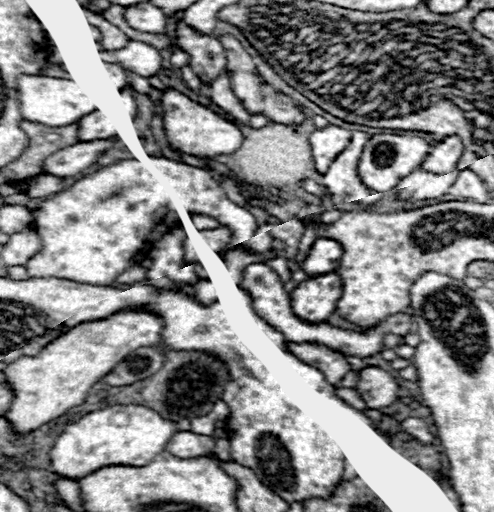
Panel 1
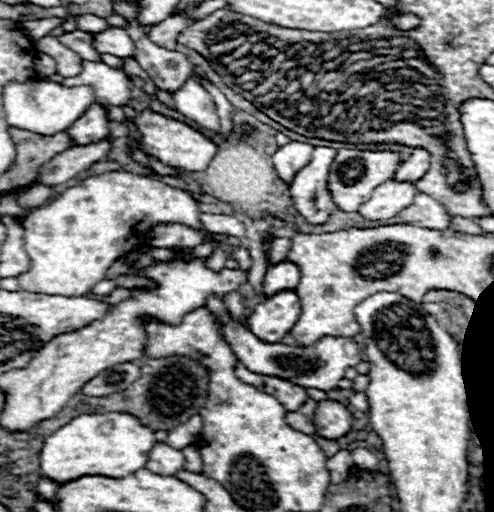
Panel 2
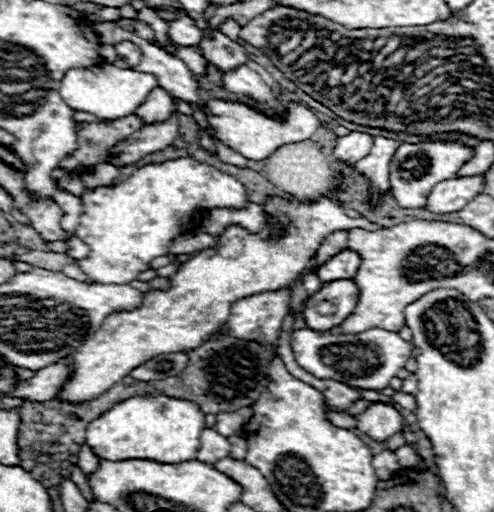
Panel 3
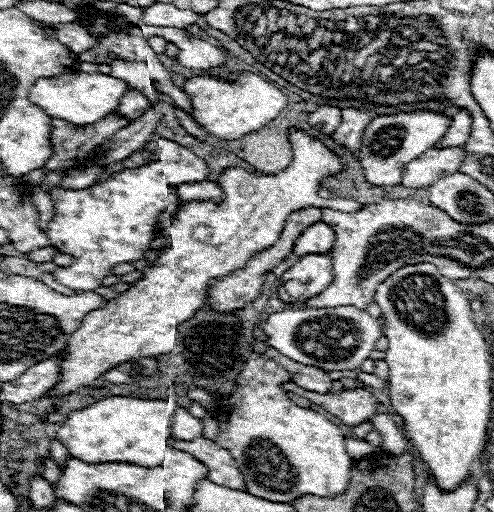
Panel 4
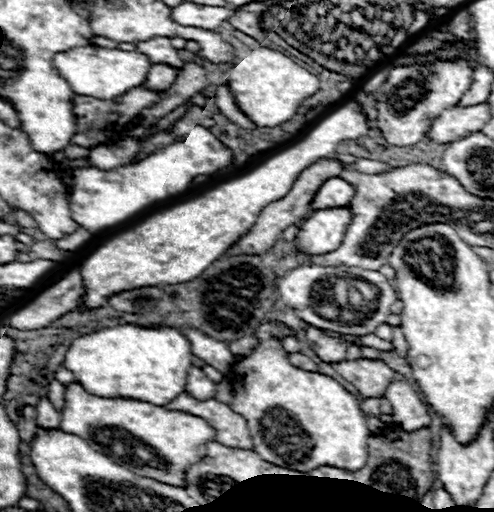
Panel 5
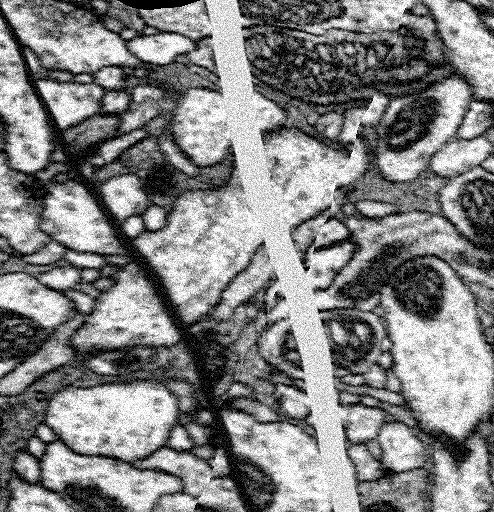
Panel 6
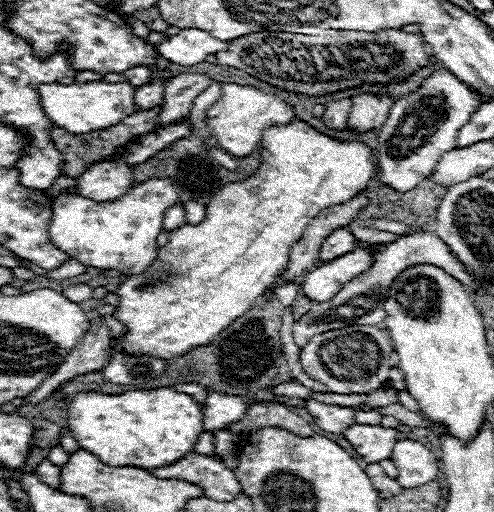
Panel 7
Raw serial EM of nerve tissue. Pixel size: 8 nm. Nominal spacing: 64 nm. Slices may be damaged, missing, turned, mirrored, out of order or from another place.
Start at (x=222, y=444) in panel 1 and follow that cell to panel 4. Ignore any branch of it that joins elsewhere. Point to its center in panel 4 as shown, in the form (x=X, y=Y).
(x=212, y=428)

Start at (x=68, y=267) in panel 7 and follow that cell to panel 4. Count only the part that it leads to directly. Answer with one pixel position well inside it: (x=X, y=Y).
(x=46, y=255)

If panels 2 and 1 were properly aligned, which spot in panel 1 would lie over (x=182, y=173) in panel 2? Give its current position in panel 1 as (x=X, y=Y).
(x=209, y=157)

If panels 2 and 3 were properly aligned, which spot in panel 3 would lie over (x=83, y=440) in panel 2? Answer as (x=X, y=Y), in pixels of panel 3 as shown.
(x=132, y=426)

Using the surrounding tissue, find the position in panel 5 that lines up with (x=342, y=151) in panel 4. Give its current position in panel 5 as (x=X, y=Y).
(x=356, y=109)

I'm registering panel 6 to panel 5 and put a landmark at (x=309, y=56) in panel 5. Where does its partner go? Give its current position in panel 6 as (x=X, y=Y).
(x=277, y=91)

